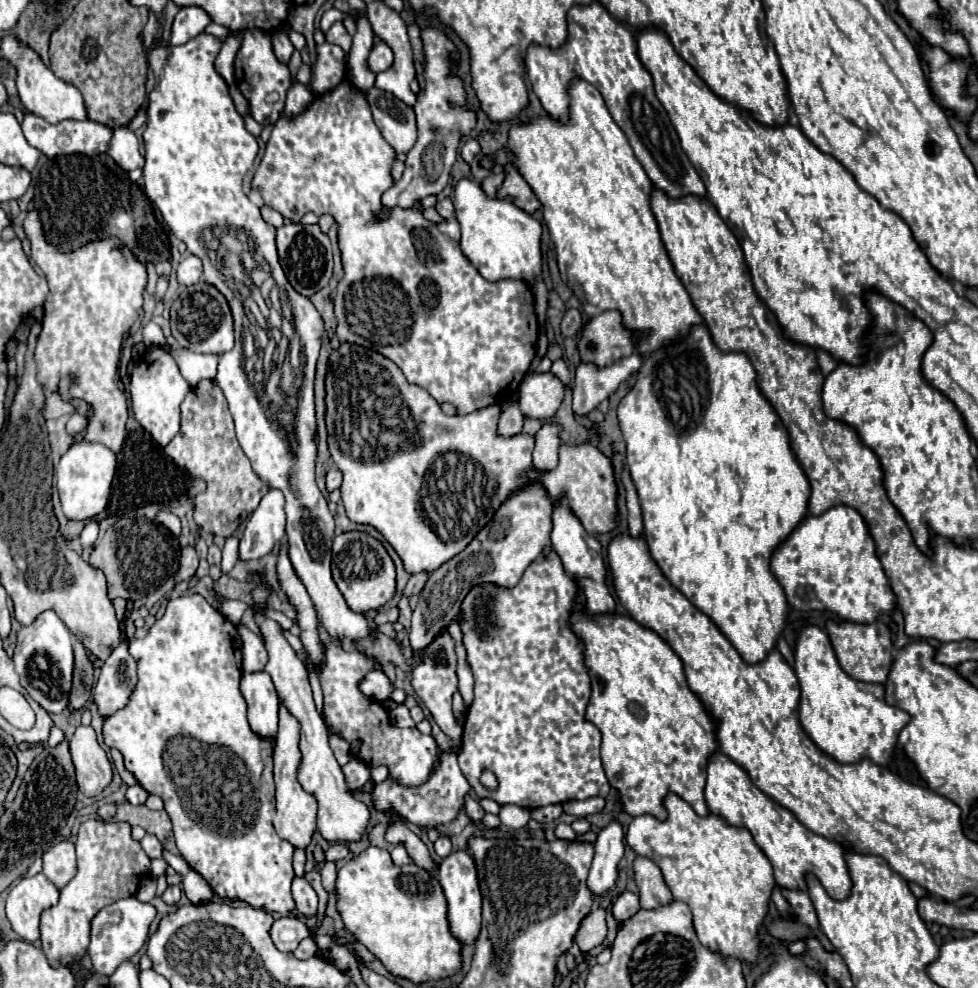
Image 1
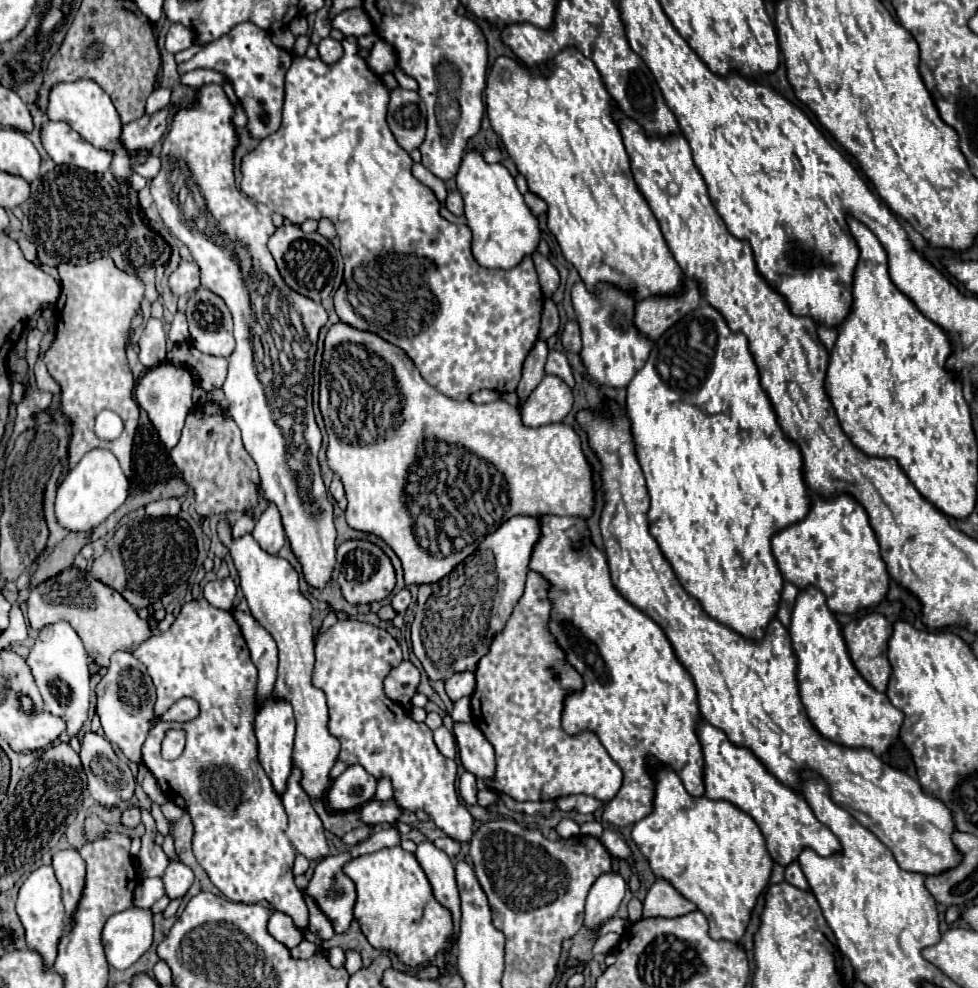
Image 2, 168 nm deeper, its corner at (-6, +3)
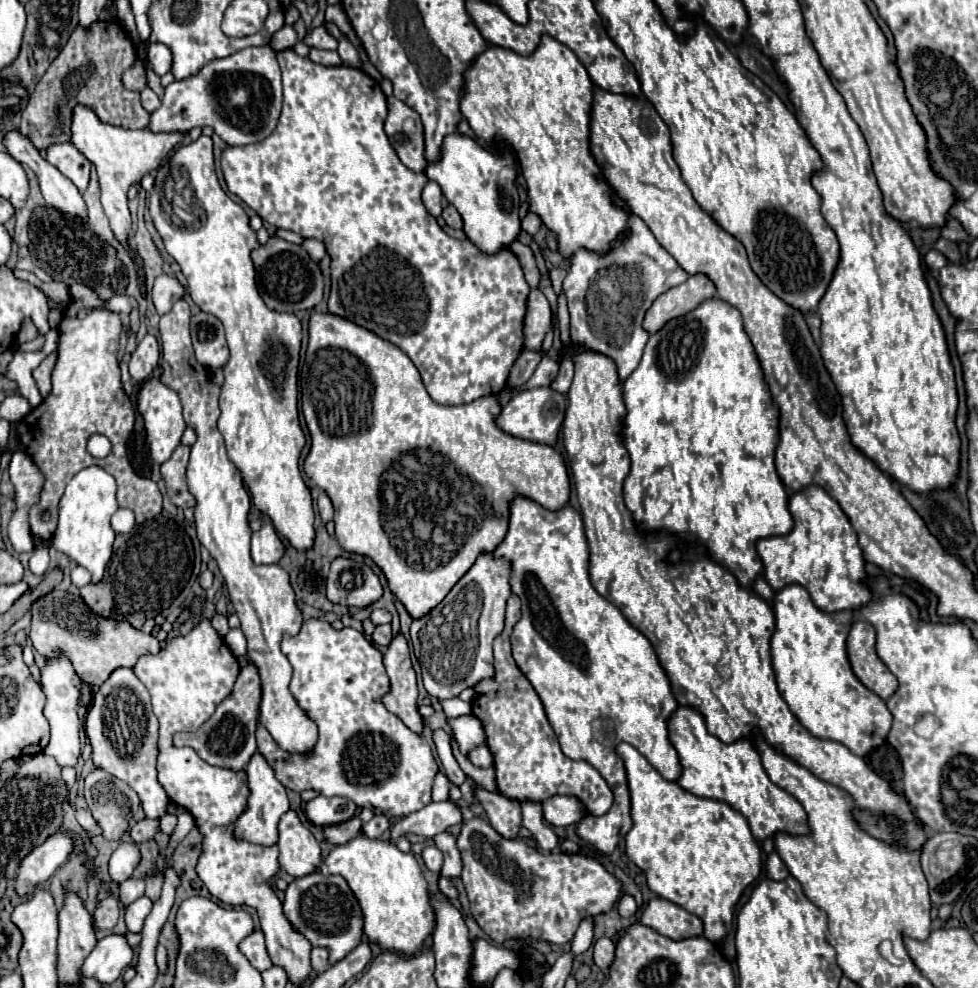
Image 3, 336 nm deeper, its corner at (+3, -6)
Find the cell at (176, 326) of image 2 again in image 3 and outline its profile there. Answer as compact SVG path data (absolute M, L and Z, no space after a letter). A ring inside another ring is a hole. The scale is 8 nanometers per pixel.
M179 299L173 309L161 317L159 333L163 347L161 381L177 391L183 405L183 417L187 425L197 431L197 443L191 447L191 461L187 467L189 491L197 499L197 537L219 565L229 599L241 619L241 631L247 637L247 657L259 667L263 683L263 699L259 707L261 725L271 733L271 737L283 751L309 757L317 745L317 725L299 707L289 691L293 669L279 647L283 635L297 635L301 631L303 615L295 603L295 591L291 587L289 573L279 565L255 565L249 555L251 529L247 523L247 515L251 509L251 499L243 487L243 477L239 469L227 457L225 441L217 429L219 387L209 381L207 369L193 357L189 317L189 305Z

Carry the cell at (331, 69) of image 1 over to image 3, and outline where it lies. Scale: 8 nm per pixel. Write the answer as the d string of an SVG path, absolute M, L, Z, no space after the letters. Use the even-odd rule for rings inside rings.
M311 49L309 59L319 65L341 65L341 57L337 51L325 51L325 49Z

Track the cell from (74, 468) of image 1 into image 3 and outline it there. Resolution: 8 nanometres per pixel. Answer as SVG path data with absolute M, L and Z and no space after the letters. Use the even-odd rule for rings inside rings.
M85 467L69 483L59 501L59 523L51 537L51 545L63 551L69 559L85 567L93 575L93 583L103 579L105 567L113 555L115 531L109 525L111 515L117 511L115 479L103 467Z

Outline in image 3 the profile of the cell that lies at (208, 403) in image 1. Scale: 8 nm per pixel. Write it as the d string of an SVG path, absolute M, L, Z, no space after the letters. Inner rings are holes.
M179 443L171 459L161 465L161 475L167 485L167 495L173 501L173 505L177 505L179 509L191 509L197 503L187 487L187 477L185 477L187 463L189 463L189 451L191 451L189 445Z

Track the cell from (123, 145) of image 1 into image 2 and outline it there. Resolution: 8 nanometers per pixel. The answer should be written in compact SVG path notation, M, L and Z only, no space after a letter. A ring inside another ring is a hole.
M150 156L142 166L134 166L134 170L140 174L140 176L144 176L146 180L152 180L158 172L160 172L161 161L160 158L156 158L156 156Z

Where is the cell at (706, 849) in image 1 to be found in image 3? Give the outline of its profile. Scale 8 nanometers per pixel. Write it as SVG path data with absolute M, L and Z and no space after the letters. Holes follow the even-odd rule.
M619 743L619 757L625 761L627 781L631 791L631 817L633 829L625 837L625 853L647 877L647 887L659 897L681 905L689 913L697 915L703 921L703 935L717 943L731 931L735 907L743 891L759 877L761 873L761 847L751 835L747 819L731 809L727 803L695 797L683 791L677 783L663 779L655 767L629 743Z

